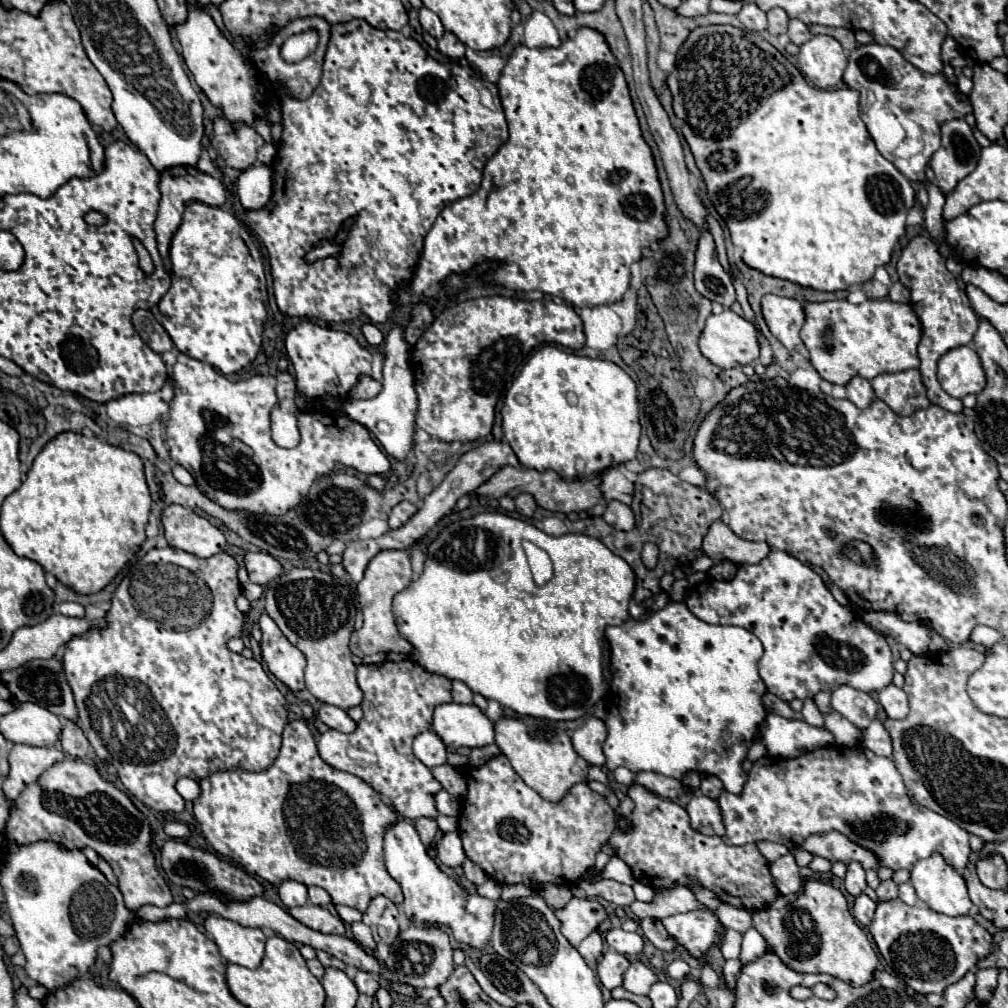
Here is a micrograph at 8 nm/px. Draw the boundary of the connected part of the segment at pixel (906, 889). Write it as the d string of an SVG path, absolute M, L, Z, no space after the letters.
M910 882L900 884L900 900L906 902L906 904L910 904L910 906L918 906L918 898L916 898L914 888L910 888Z

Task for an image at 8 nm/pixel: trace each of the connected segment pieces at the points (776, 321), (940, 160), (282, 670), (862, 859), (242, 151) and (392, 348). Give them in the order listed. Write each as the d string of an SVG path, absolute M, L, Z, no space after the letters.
M766 294L762 298L762 314L770 332L788 348L798 350L802 346L800 328L806 320L804 304L794 298L782 298Z
M964 120L942 124L942 146L934 152L930 166L936 174L936 186L944 196L952 194L956 184L974 172L980 160L980 144Z
M266 612L260 616L258 624L262 630L262 662L276 676L276 680L286 684L292 692L304 690L306 658L302 652L286 640L276 622Z
M828 832L828 834L812 834L808 836L798 848L810 852L812 856L826 858L830 862L844 862L850 864L852 860L860 862L864 870L878 868L878 858L872 852L866 852L866 848L858 848L858 844L846 840L840 832Z
M224 116L212 122L212 148L222 156L226 166L246 170L256 162L256 152L264 144L262 136L244 122L230 122Z
M394 326L386 338L386 360L382 368L382 392L372 400L348 400L340 414L348 414L352 420L358 420L366 426L382 444L384 452L396 460L406 460L414 448L416 432L416 410L418 400L414 392L414 378L410 376L408 366L408 342L402 336L402 328Z

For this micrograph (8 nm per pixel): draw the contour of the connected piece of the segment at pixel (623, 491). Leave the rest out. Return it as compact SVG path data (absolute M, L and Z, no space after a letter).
M608 468L602 472L602 494L606 500L620 500L632 504L634 482L630 482L618 468Z

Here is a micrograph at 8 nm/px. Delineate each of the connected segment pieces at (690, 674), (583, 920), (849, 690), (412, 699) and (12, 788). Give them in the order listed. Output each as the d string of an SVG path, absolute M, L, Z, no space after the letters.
M668 602L666 608L650 612L644 620L638 618L628 618L622 626L608 626L606 628L606 638L610 642L610 650L612 650L612 684L610 684L610 712L608 712L608 738L604 742L604 756L606 756L606 768L608 770L616 770L618 766L624 766L632 772L640 772L640 770L648 770L648 772L658 772L670 778L682 778L686 772L698 772L698 774L712 774L716 778L722 780L724 788L732 794L742 794L742 788L748 780L748 774L742 768L742 762L750 750L750 746L754 744L754 740L758 738L760 726L766 720L768 710L762 704L762 696L766 694L766 686L758 674L758 660L762 658L762 642L746 628L740 626L716 626L716 624L708 624L700 618L696 618L688 606L684 602Z
M572 898L564 910L556 910L556 916L562 922L562 934L572 946L578 946L600 926L600 922L608 918L608 912L600 906L598 900Z
M838 686L832 692L832 708L862 730L878 716L878 704L874 698L852 686Z
M410 658L398 662L384 660L380 664L360 664L356 678L364 692L364 716L352 734L342 734L338 730L324 732L316 742L320 756L330 766L362 778L388 798L398 814L412 820L420 816L436 818L438 810L434 806L434 796L442 790L442 786L432 776L430 768L412 754L412 740L420 732L428 730L430 716L436 706L452 702L452 682L442 676L428 674Z
M14 744L10 752L10 774L4 782L4 794L10 802L32 782L36 782L50 766L62 762L66 756L62 750L50 748L36 748Z

